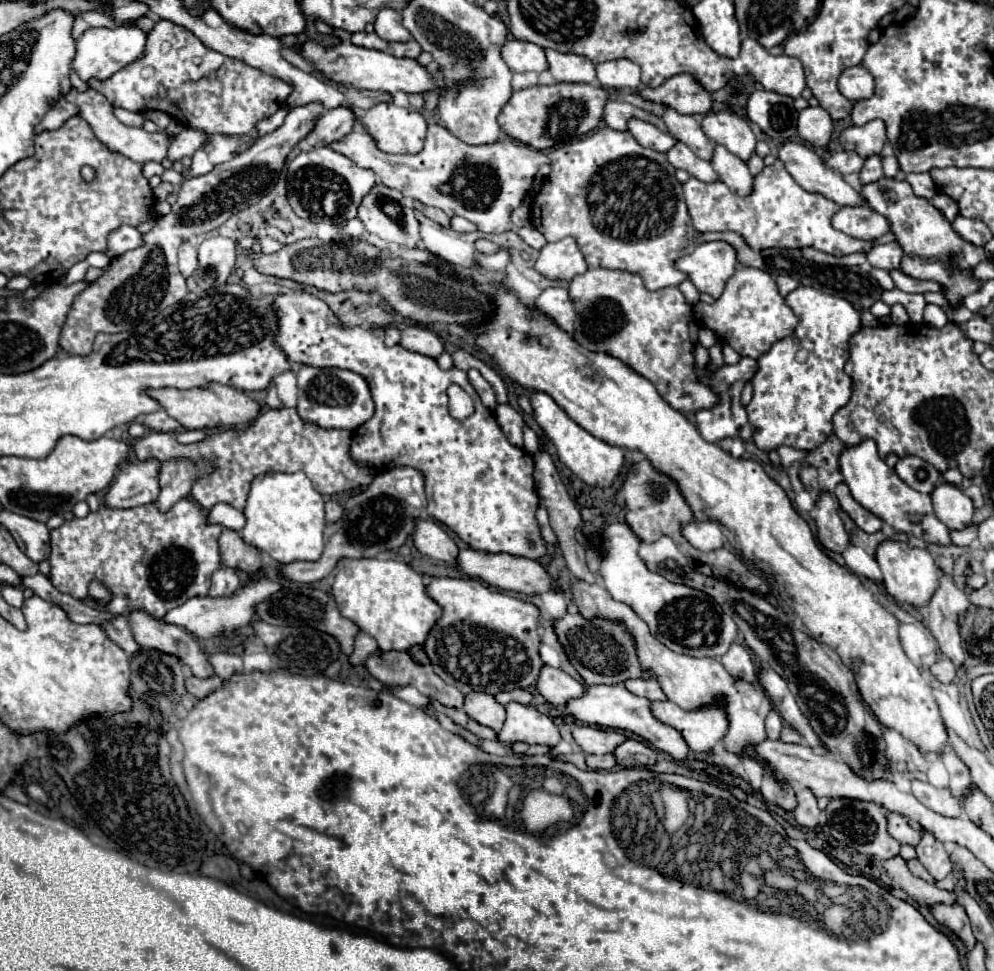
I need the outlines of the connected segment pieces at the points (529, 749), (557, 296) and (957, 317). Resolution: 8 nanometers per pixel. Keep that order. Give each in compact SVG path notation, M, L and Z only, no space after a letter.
M514 743L512 749L516 753L526 753L526 755L546 755L546 753L550 753L550 747L540 747L540 745L520 745L520 743Z
M548 287L536 299L536 307L548 319L552 319L562 331L574 331L574 305L570 303L568 291L564 287Z
M948 306L946 309L946 315L949 321L956 323L959 326L964 326L967 321L975 317L974 313L964 306L958 308Z

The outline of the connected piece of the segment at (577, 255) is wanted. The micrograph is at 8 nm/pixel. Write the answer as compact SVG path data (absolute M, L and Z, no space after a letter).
M566 237L556 243L546 243L540 249L540 255L534 263L534 269L548 279L570 281L574 275L580 275L588 269L576 241Z

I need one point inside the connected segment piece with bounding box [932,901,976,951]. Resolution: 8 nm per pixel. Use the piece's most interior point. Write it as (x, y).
(954, 917)

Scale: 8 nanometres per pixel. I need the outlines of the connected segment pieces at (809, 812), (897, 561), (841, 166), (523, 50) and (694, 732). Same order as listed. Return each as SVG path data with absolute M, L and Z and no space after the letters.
M810 789L798 791L798 807L794 809L794 819L802 827L823 826L827 823L826 815L818 809L816 797Z
M886 541L886 543L882 543L882 547L878 547L876 561L882 569L886 591L896 601L908 603L914 607L924 607L930 603L932 595L936 593L936 589L940 585L942 571L938 569L938 565L934 563L932 555L926 549L908 547L908 543L900 543L900 541Z
M838 151L838 153L834 153L834 155L828 159L828 167L840 171L842 175L860 173L862 163L864 163L864 159L862 159L858 153L854 153L854 151Z
M510 39L506 41L506 47L502 47L502 57L514 73L530 73L530 71L542 73L548 69L544 49L534 43L522 43L518 39Z
M718 697L710 705L684 711L672 701L654 701L654 717L678 729L692 751L710 751L728 731L724 699Z

